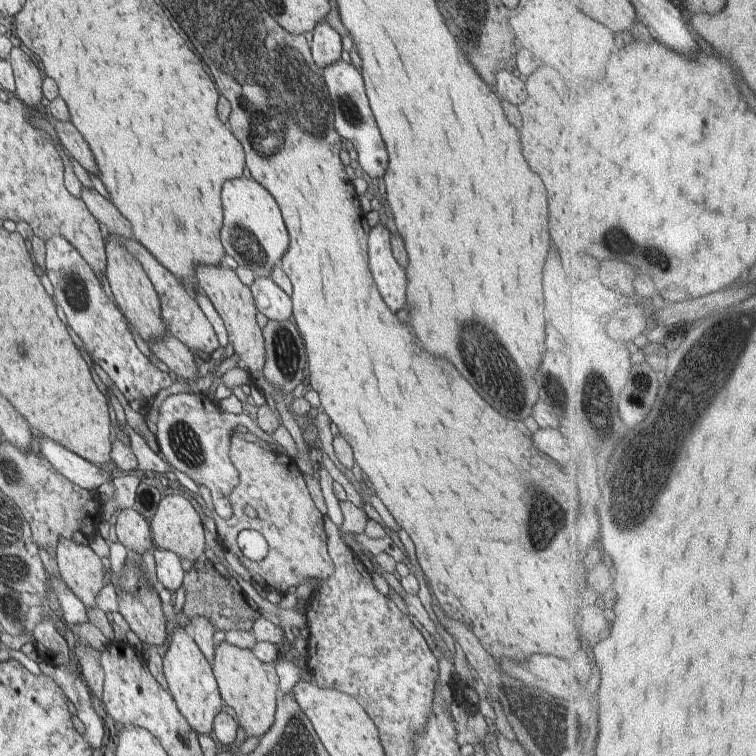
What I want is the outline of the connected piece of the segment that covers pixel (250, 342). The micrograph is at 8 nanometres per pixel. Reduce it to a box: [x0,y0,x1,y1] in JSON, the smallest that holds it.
[195,264,275,400]

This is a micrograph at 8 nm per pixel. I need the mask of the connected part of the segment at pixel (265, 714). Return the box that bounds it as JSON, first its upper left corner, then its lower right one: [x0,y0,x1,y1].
[212,641,281,737]

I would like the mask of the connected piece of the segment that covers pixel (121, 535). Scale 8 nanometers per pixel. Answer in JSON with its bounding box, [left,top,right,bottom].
[115,508,155,555]

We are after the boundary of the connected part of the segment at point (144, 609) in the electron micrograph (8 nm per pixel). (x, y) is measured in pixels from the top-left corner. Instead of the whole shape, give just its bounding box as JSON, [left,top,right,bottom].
[118,579,169,692]

